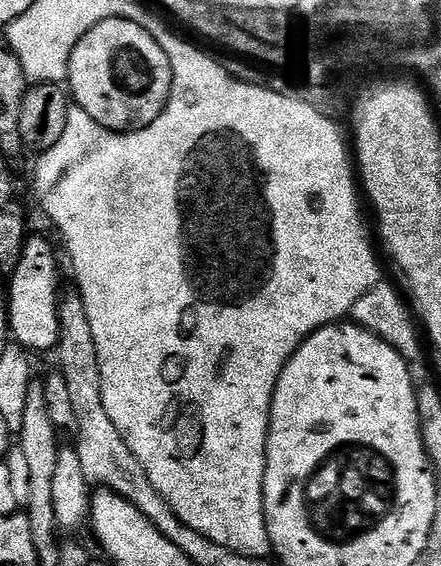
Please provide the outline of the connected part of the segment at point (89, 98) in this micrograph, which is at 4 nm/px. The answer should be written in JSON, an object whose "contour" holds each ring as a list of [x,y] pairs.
{"contour":[[[105,18],[77,42],[67,67],[66,83],[74,103],[93,122],[111,132],[136,132],[152,124],[167,107],[171,63],[149,29],[125,18]]]}

